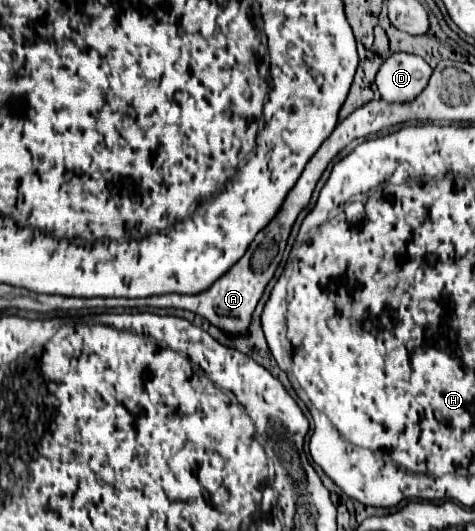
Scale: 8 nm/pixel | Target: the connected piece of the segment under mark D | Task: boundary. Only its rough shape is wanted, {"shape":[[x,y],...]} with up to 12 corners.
{"shape":[[395,52],[375,82],[383,100],[409,102],[431,72],[421,56]]}

